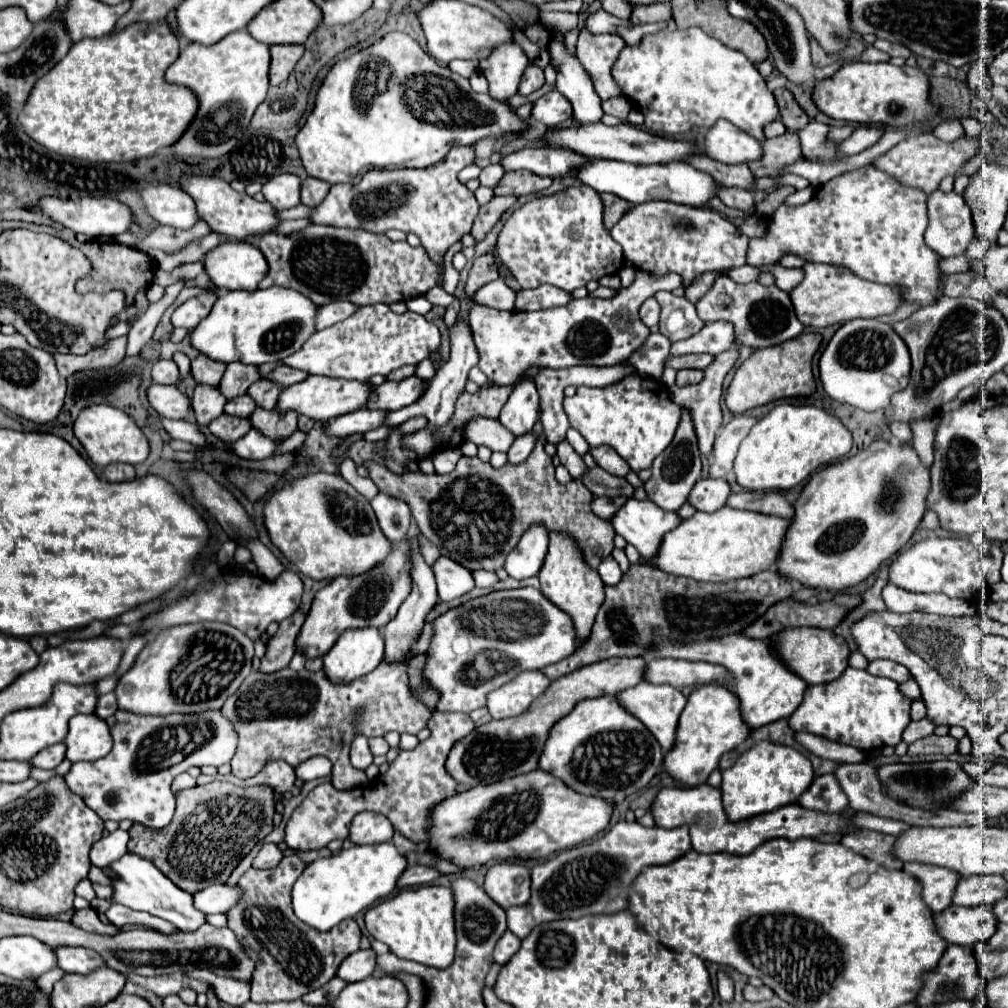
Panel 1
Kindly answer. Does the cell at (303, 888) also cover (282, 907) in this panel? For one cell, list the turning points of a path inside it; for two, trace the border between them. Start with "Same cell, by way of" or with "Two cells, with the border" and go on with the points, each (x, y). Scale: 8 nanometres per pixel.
Two cells, with the border (307, 864), (302, 875), (294, 883), (291, 892), (293, 910), (296, 917), (306, 923), (306, 925), (323, 932), (331, 931), (344, 919), (355, 918)

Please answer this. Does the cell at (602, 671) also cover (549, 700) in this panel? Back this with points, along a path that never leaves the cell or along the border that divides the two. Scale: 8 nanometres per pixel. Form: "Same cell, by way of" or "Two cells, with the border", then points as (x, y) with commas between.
Same cell, by way of (572, 685)

